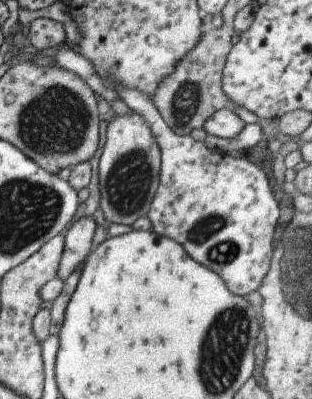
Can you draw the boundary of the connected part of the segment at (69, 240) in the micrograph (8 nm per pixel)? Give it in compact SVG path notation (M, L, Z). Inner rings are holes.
M94 215L85 216L75 220L63 233L65 243L57 278L65 280L78 264L86 260L92 251L90 248L96 227Z

